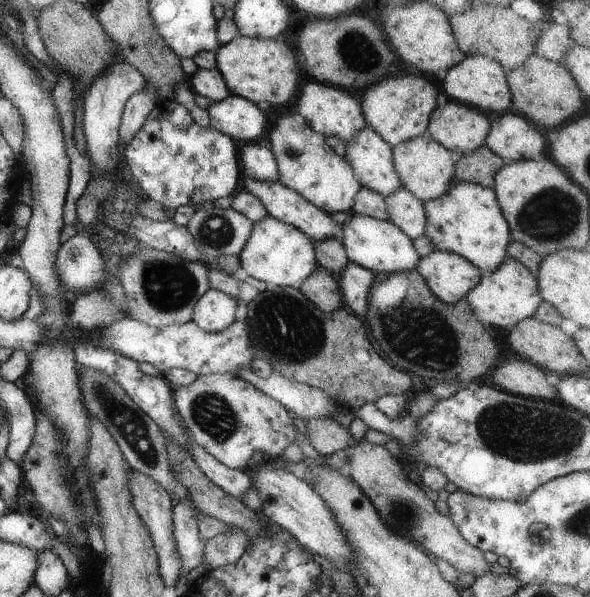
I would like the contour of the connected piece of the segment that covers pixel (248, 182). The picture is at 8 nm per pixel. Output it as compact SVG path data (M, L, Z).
M243 177L241 189L258 197L270 217L274 217L274 219L278 219L278 221L282 221L282 223L288 223L288 225L292 225L292 227L296 227L296 229L302 231L302 233L310 237L313 241L340 239L341 237L340 233L343 225L336 223L336 221L332 220L331 215L321 211L318 207L306 201L302 195L285 187L282 183L279 183L279 181L258 181L257 179Z

